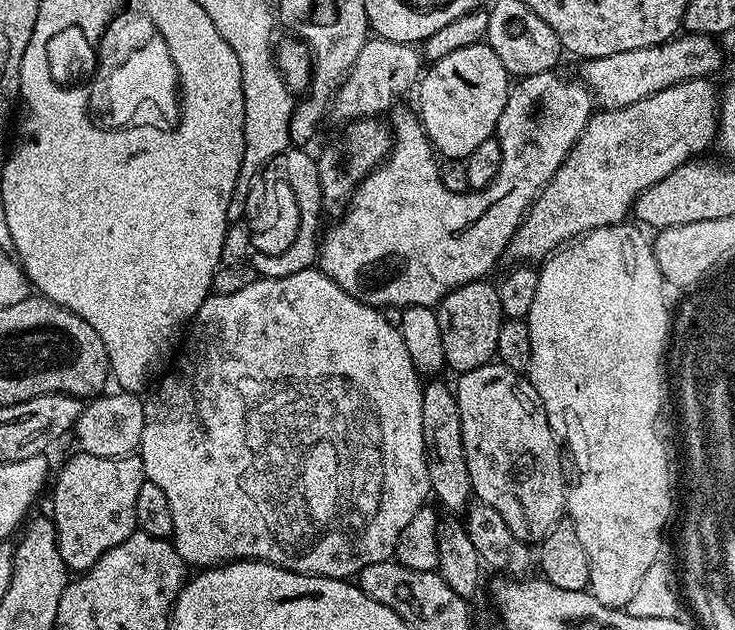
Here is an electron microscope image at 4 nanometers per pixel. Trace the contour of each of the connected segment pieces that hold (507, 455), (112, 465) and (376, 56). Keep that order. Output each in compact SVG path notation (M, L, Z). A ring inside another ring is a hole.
M491 362L469 372L459 373L458 380L460 381L454 384L454 393L458 414L461 415L466 467L475 499L486 506L494 506L494 510L502 514L506 526L514 530L514 538L523 540L529 546L535 545L566 516L566 484L564 488L564 464L560 461L561 445L546 418L542 398L538 398L538 390L534 390L527 378L499 362Z
M77 451L65 462L60 474L55 475L52 488L52 512L50 519L56 526L58 538L58 550L62 554L62 562L73 573L80 574L92 568L118 542L126 542L130 534L137 531L136 527L136 503L138 502L138 490L146 483L144 463L139 455L115 456L114 458L102 458L89 452Z
M379 38L368 39L362 50L358 50L358 58L354 58L354 66L348 72L348 77L341 82L331 102L331 119L351 122L376 118L387 113L397 103L396 96L410 91L411 88L413 91L414 85L421 79L420 62L422 63L422 52L417 45L390 42Z

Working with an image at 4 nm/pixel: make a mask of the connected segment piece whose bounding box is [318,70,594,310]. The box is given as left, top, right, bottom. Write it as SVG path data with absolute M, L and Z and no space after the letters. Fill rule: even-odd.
M559 71L543 72L542 74L534 74L533 76L523 77L519 81L520 84L511 89L508 94L508 101L502 110L502 118L498 118L498 126L496 127L496 136L502 138L504 145L504 157L502 158L502 170L498 170L498 174L494 178L494 182L490 182L490 186L479 190L469 190L466 192L451 192L446 190L446 186L442 186L440 178L440 165L438 163L437 153L434 151L431 142L428 140L427 134L424 133L424 126L420 122L420 117L415 111L412 112L408 108L400 108L396 106L391 109L390 119L391 127L394 129L394 139L392 141L392 150L388 153L384 163L378 165L375 170L369 172L368 177L356 187L356 192L346 209L339 217L340 220L328 233L323 233L322 239L319 241L318 267L320 271L325 272L331 280L338 286L342 286L342 290L346 294L350 294L354 298L358 298L363 304L369 304L372 308L385 309L399 308L401 310L408 308L412 304L414 306L426 306L427 308L436 306L448 292L454 291L455 288L462 287L463 284L483 281L496 264L496 259L505 253L510 238L518 230L520 223L524 221L528 207L535 202L537 194L544 189L552 180L552 175L558 170L558 166L562 166L562 162L570 154L570 150L576 144L576 139L584 133L584 127L587 126L588 120L594 115L594 101L591 92L584 87L579 79L567 80L564 76L559 76Z

